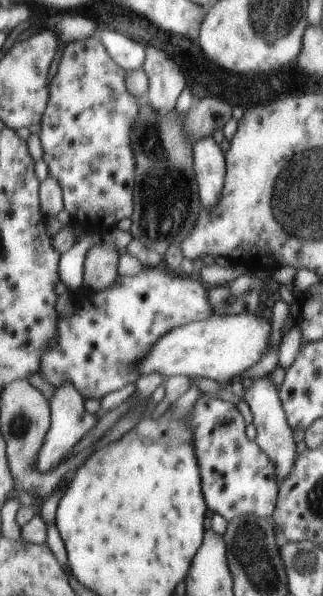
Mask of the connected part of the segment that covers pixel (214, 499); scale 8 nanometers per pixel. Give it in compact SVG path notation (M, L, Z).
M199 396L187 425L194 432L201 486L208 509L223 515L228 521L249 515L269 519L279 492L276 468L262 448L245 435L245 420L237 407L221 399Z

